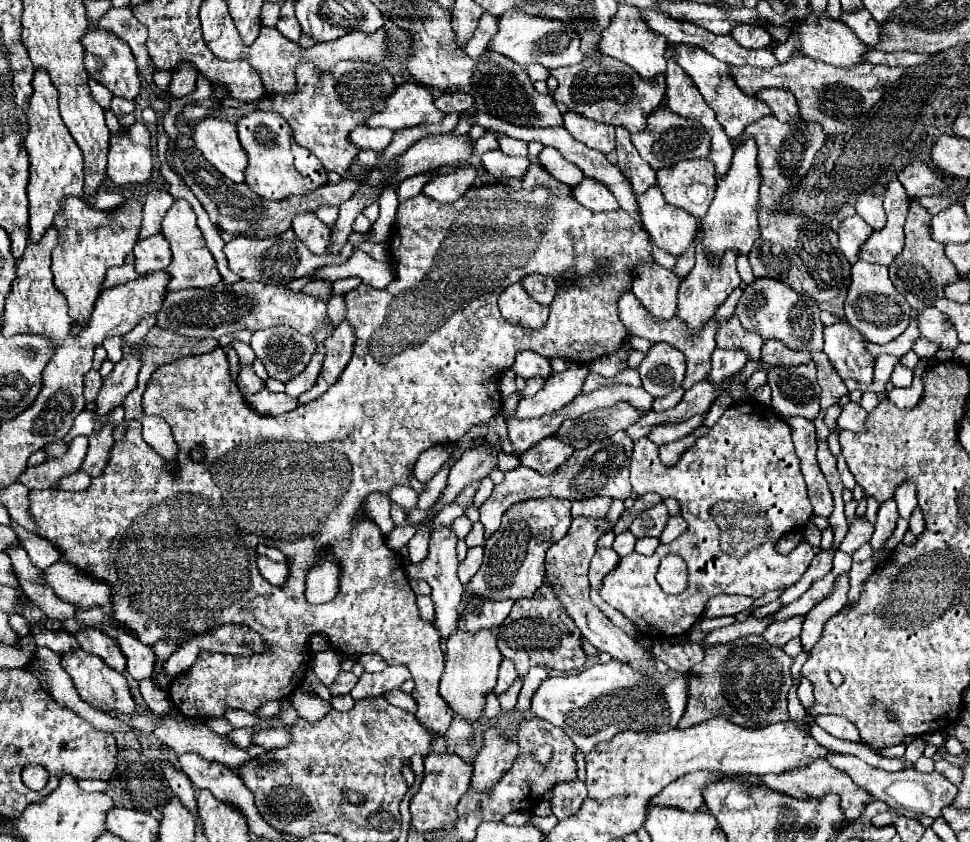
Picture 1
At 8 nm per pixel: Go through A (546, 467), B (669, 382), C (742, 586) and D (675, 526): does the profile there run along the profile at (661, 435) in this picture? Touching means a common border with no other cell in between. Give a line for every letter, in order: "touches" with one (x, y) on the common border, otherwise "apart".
A: apart
B: apart
C: touches (652, 441)
D: apart

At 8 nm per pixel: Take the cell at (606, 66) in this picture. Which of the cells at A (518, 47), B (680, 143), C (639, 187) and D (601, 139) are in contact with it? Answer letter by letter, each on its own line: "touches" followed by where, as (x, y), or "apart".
A: touches (569, 65)
B: touches (646, 119)
C: touches (624, 128)
D: touches (592, 119)

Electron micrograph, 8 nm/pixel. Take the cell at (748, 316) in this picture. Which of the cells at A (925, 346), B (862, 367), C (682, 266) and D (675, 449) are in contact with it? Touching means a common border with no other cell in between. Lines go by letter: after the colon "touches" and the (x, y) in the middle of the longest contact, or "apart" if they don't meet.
A: apart
B: touches (823, 337)
C: apart
D: apart

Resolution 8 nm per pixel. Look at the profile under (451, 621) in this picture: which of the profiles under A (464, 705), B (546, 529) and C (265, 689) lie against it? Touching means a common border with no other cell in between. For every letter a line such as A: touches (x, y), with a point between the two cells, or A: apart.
A: touches (452, 633)
B: touches (461, 599)
C: touches (437, 630)

